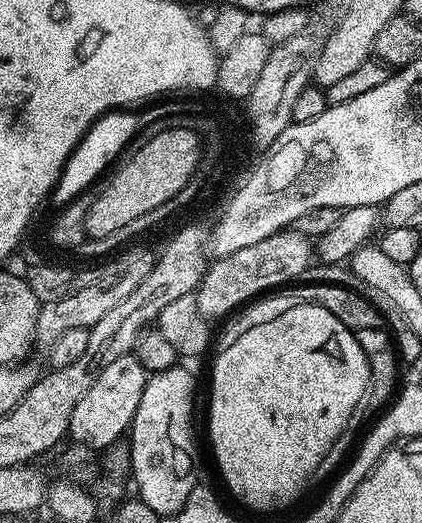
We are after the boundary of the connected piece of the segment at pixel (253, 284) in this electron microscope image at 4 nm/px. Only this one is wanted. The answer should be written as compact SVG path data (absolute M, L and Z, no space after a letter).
M284 230L273 233L261 242L253 242L253 246L247 246L245 250L216 259L215 265L204 271L203 281L197 289L201 312L208 318L223 318L268 290L278 290L298 281L302 277L299 275L310 266L311 256L313 260L313 244L308 237L302 232Z

